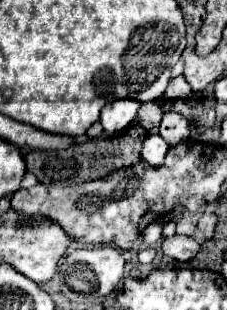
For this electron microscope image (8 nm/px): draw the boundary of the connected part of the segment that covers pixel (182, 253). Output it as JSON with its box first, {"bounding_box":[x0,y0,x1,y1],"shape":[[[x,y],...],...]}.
{"bounding_box":[161,235,199,261],"shape":[[[173,235],[173,237],[163,239],[161,251],[163,251],[163,255],[173,257],[175,261],[189,261],[197,255],[199,243],[193,241],[191,237],[185,237],[185,235]]]}

